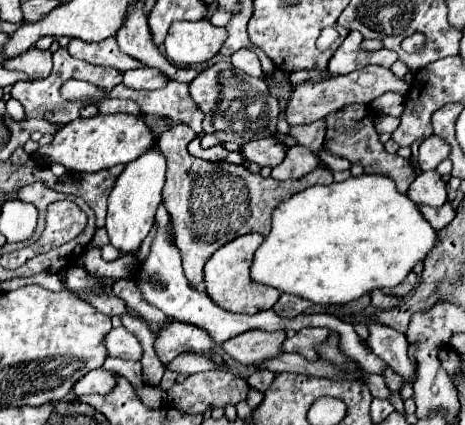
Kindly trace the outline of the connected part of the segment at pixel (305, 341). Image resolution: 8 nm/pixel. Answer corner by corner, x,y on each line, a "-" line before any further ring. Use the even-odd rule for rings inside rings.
307,327
297,331
291,339
285,339
281,345
283,353
299,353
307,361
317,361
319,355
315,355
315,343
321,343
327,339
331,331
327,327

